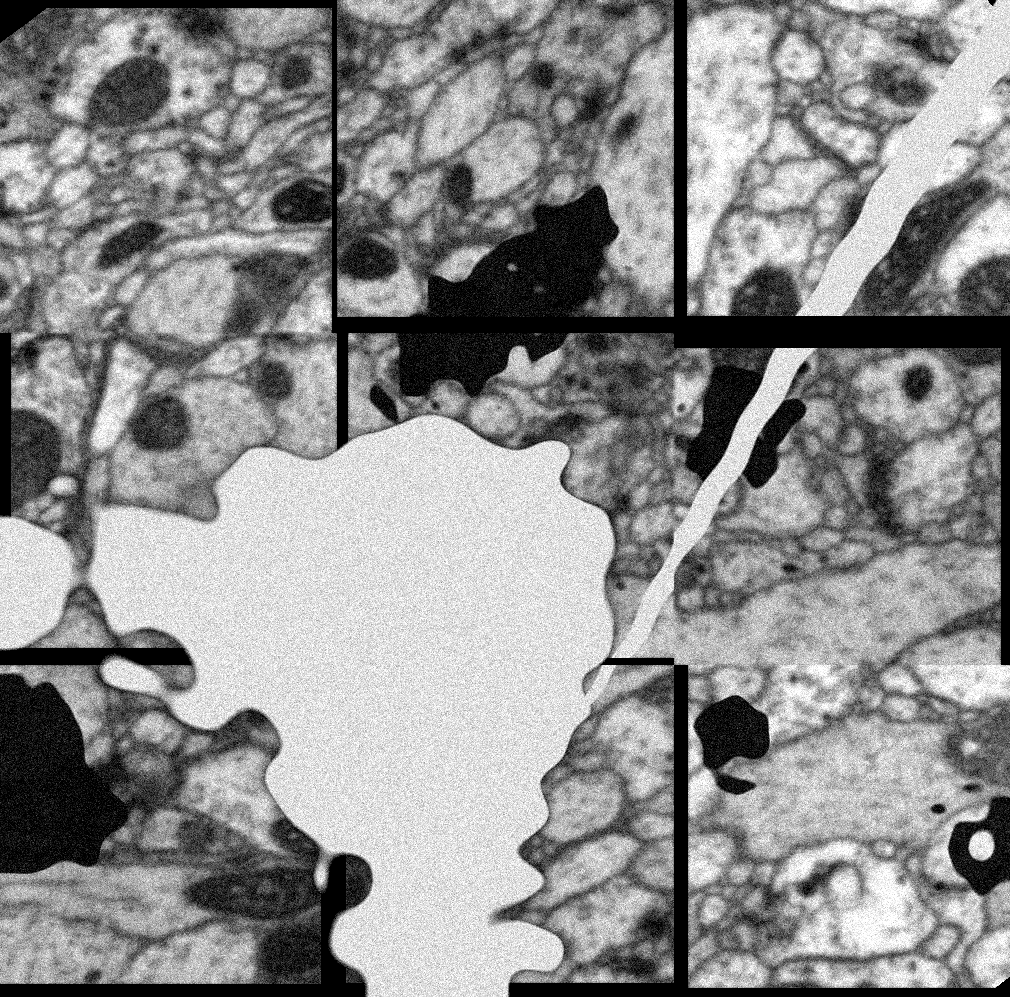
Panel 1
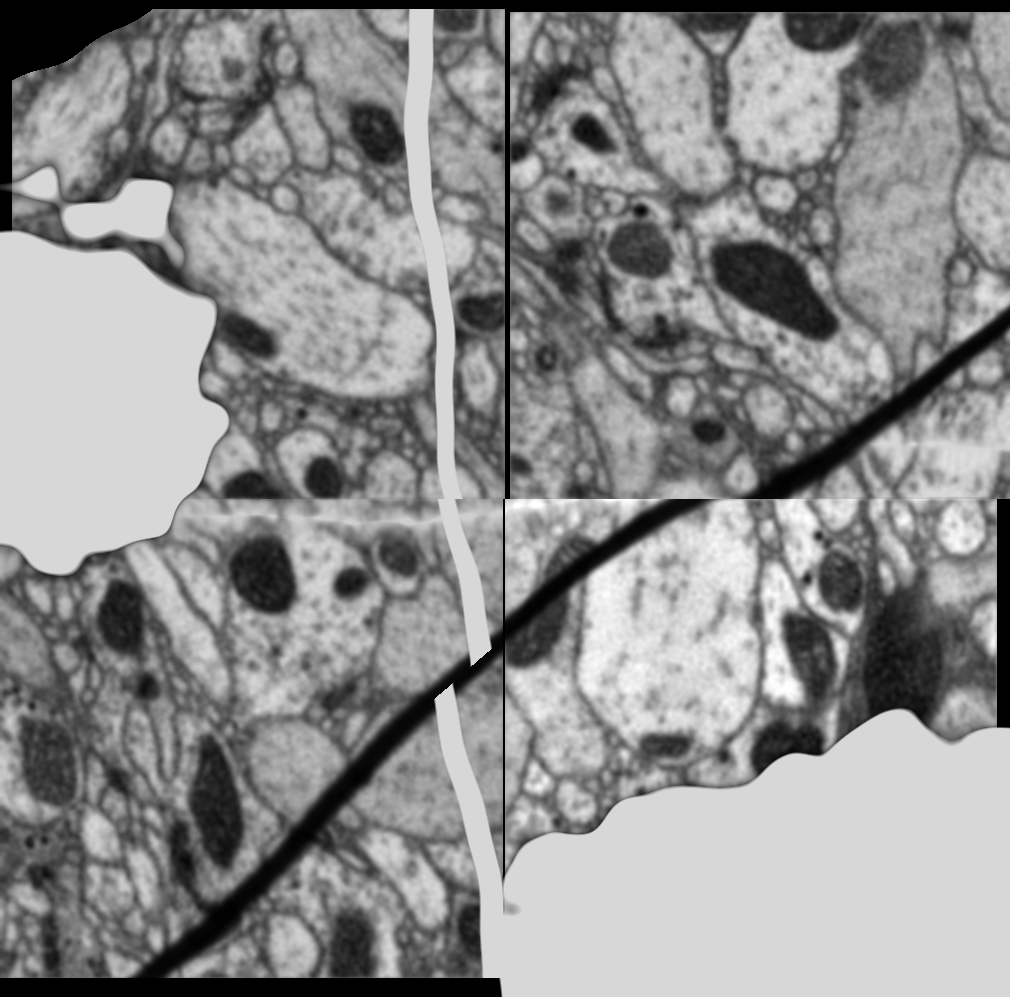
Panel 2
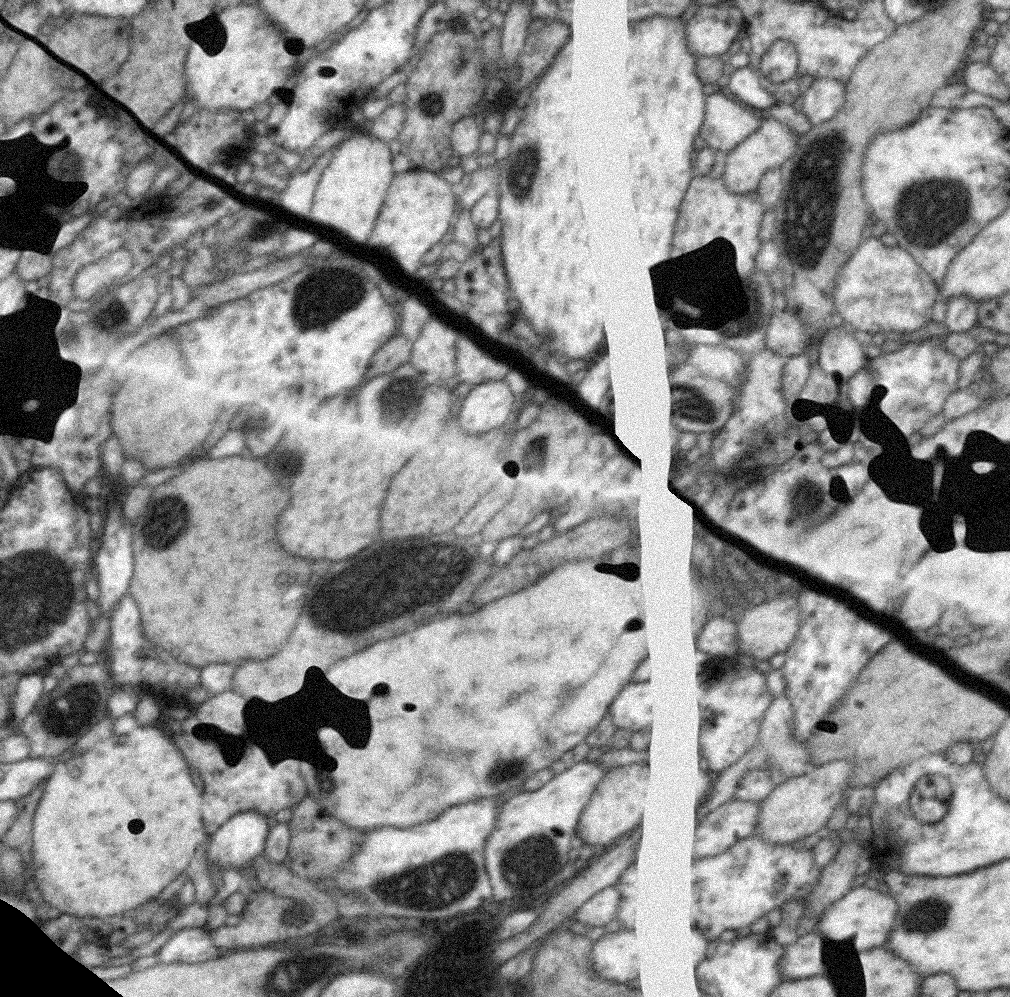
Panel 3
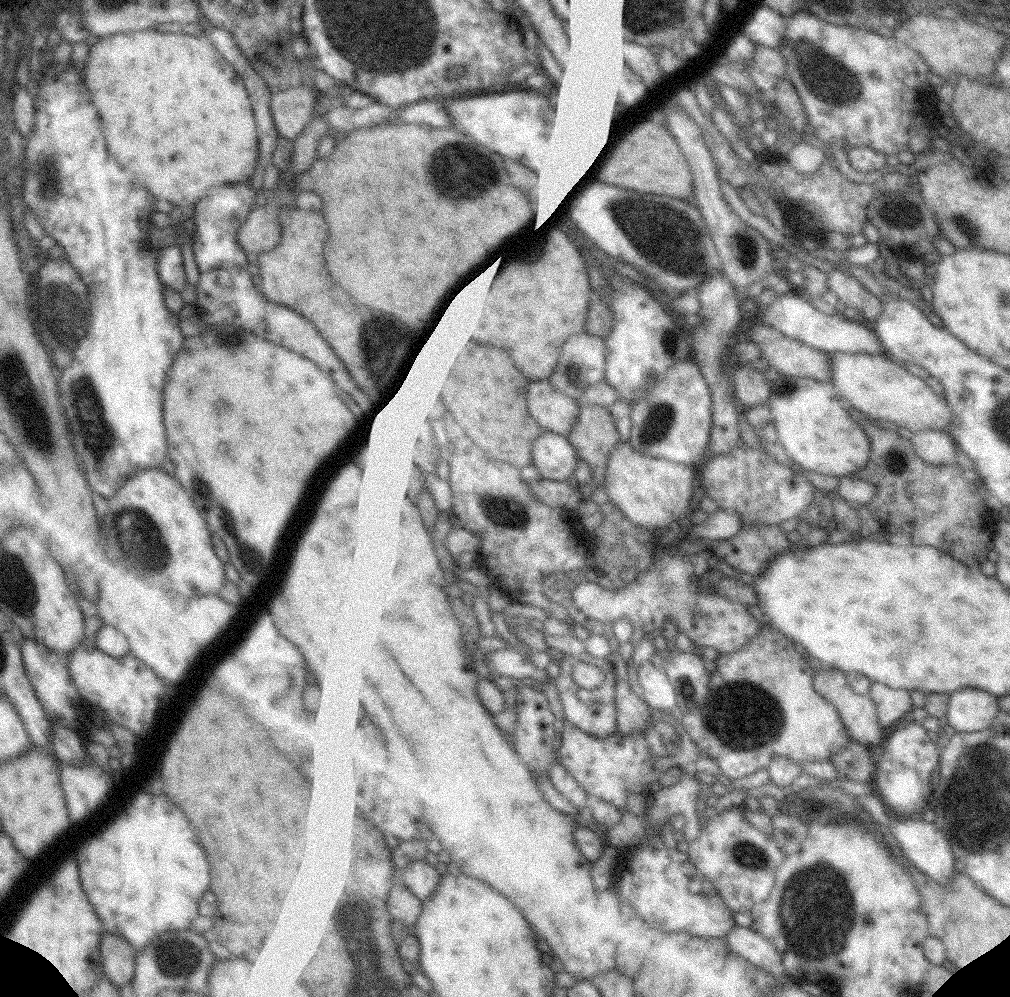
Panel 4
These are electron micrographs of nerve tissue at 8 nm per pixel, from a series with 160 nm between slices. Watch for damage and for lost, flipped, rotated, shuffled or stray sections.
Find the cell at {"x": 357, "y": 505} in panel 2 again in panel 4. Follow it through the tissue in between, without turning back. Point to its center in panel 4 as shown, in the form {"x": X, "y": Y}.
{"x": 593, "y": 438}

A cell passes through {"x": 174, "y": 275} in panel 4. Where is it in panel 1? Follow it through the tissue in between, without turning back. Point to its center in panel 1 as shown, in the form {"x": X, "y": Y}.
{"x": 159, "y": 728}

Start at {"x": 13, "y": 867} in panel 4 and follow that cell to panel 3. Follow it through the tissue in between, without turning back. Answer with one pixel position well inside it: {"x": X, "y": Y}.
{"x": 934, "y": 990}

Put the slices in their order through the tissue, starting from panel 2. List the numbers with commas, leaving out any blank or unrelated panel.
2, 3, 1, 4

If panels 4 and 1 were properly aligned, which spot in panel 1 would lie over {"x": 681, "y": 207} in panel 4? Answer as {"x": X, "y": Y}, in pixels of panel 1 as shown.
{"x": 251, "y": 252}

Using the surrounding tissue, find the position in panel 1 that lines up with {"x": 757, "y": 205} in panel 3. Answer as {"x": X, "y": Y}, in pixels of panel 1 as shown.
{"x": 802, "y": 232}

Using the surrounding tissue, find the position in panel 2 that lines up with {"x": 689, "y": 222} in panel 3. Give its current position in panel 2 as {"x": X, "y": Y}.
{"x": 326, "y": 232}

